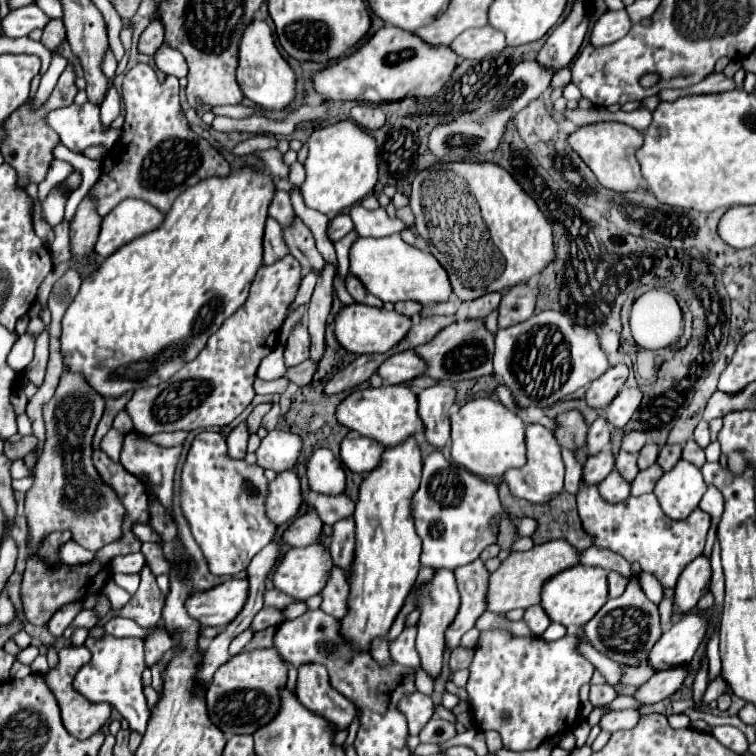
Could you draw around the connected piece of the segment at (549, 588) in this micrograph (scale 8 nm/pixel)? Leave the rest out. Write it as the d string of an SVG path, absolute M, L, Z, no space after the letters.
M578 564L560 572L560 576L554 576L544 584L540 606L546 610L552 622L558 622L562 626L572 624L584 626L606 604L606 600L608 600L608 570Z

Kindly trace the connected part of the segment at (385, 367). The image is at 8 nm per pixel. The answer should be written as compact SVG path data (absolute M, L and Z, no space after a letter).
M406 350L390 356L378 368L378 374L384 378L384 384L406 384L418 376L424 376L424 360L420 360L414 350Z

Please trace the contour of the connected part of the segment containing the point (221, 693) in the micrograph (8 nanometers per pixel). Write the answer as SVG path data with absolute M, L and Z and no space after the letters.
M276 648L252 650L232 656L224 666L214 674L206 690L206 704L210 720L226 734L254 734L258 728L268 724L276 710L280 710L280 688L286 686L288 666L276 654Z

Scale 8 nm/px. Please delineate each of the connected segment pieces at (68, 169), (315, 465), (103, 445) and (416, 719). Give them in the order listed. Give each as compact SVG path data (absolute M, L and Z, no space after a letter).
M54 159L46 178L38 185L38 201L42 203L52 188L68 177L74 170L75 168L68 162Z
M318 448L308 462L308 482L316 494L342 494L344 468L328 448Z
M110 430L102 440L100 440L100 449L114 462L118 462L120 460L120 448L122 448L122 440L124 440L124 434L120 434L118 430Z
M414 692L412 696L404 696L400 702L402 714L408 718L408 728L412 736L418 736L420 730L428 724L434 714L434 702L430 696Z

